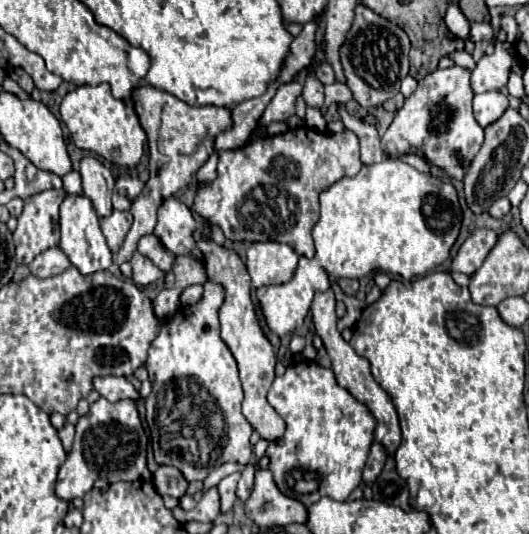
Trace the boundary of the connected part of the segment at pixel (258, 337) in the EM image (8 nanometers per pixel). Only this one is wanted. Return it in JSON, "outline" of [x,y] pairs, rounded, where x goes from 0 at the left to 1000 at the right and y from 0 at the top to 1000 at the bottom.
{"outline":[[[367,438],[374,464],[386,472],[386,498],[393,509],[393,521],[401,528],[412,528],[427,539],[427,562],[416,577],[416,610],[420,610],[420,637],[431,644],[435,659],[442,663],[450,678],[450,697],[454,697],[454,715],[461,727],[461,753],[457,753],[457,775],[465,787],[476,794],[476,801],[491,813],[491,820],[507,828],[522,828],[533,820],[541,805],[541,790],[526,779],[526,772],[507,757],[503,738],[514,723],[518,712],[518,682],[522,682],[522,663],[507,633],[499,629],[488,592],[473,558],[473,517],[457,487],[442,468],[431,468],[423,461],[412,461],[401,449],[389,449],[378,438]]]}

